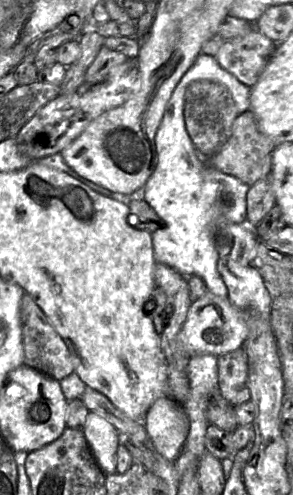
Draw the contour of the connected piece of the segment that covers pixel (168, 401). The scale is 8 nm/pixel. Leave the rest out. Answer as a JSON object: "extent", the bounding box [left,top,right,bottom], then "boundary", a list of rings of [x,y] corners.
{"extent":[144,397,189,461],"boundary":[[[161,397],[149,408],[144,425],[152,448],[168,461],[175,461],[180,455],[189,432],[189,421],[181,404],[172,397]]]}

